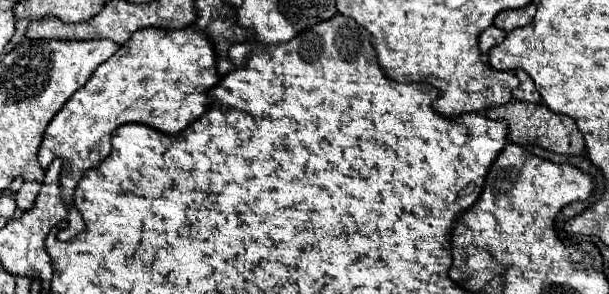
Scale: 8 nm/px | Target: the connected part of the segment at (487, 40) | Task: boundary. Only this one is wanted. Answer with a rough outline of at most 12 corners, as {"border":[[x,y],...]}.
{"border":[[495,25],[479,37],[481,53],[487,55],[491,47],[503,43],[507,33]]}

